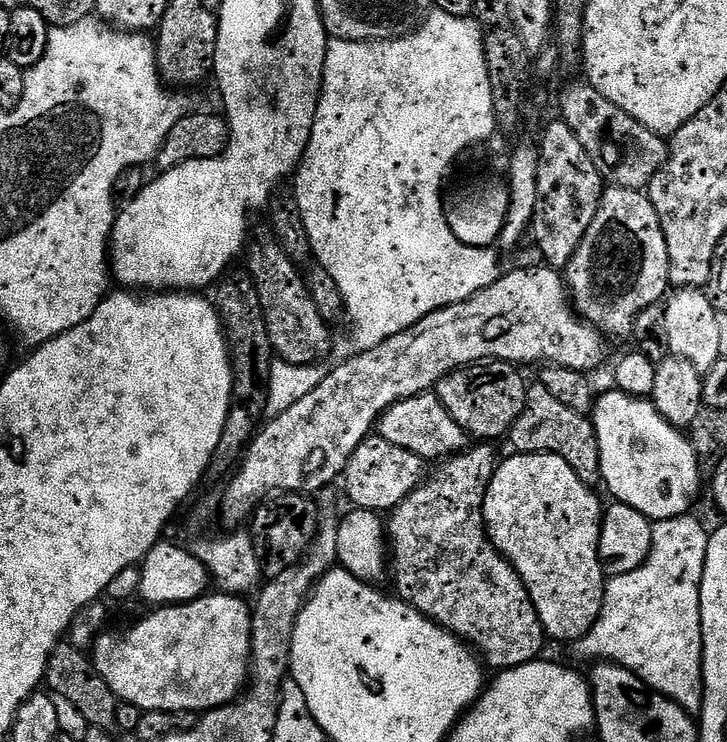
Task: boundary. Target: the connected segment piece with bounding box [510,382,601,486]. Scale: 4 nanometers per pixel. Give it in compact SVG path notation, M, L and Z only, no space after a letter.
M539 382L528 384L528 397L524 403L522 414L512 424L510 441L516 452L553 452L566 462L590 486L601 483L599 438L596 436L596 425L585 413L564 406L546 390Z

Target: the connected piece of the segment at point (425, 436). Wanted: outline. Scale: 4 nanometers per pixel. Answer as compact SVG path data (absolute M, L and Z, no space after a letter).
M431 391L399 400L392 404L378 421L378 434L394 446L410 450L427 462L451 457L465 447L466 433L458 422L442 406L442 402Z

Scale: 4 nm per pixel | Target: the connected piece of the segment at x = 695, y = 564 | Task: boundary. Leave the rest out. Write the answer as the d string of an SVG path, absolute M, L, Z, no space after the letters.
M693 516L653 523L648 560L638 570L613 576L605 583L600 616L578 644L582 655L621 664L689 714L699 713L704 706L700 587L710 535Z

